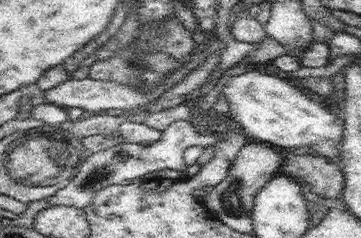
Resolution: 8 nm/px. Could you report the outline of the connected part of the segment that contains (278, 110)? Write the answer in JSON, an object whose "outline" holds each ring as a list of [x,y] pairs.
{"outline":[[[255,68],[231,76],[223,86],[222,96],[229,103],[231,118],[247,136],[285,148],[313,146],[309,153],[331,160],[337,154],[340,156],[344,117],[335,110],[327,112],[319,101],[315,102],[302,91],[291,80],[259,72]]]}

